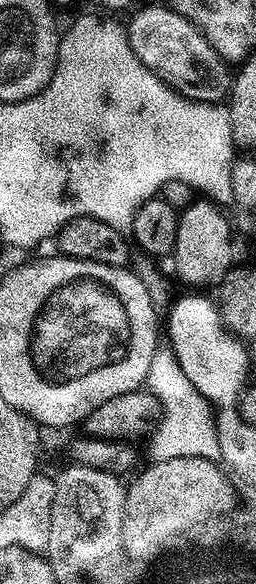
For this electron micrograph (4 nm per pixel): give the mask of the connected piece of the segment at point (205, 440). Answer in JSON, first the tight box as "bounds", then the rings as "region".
{"bounds":[147,348,221,463],"region":[[[158,348],[156,355],[151,359],[147,388],[159,399],[163,410],[160,428],[147,441],[150,458],[153,461],[166,461],[167,459],[198,457],[214,463],[220,462],[221,452],[214,410],[204,397],[199,396],[187,379],[187,375],[183,375],[179,363],[173,358],[172,349]]]}

